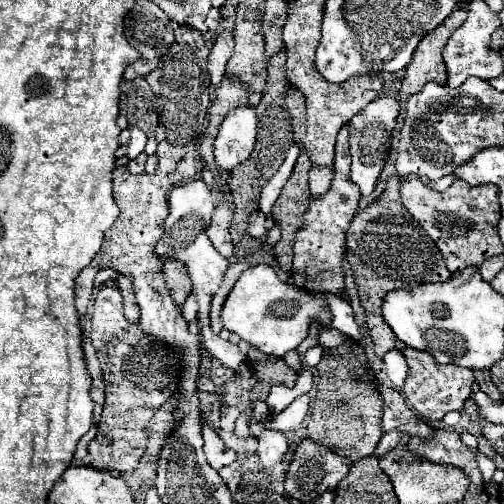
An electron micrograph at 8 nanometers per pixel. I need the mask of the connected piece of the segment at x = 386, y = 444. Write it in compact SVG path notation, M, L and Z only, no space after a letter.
M388 431L388 433L384 433L382 439L380 439L380 443L378 443L378 447L376 447L376 451L374 451L374 455L380 457L380 455L388 453L390 449L394 449L394 447L400 443L400 437L402 437L402 435L400 435L398 431Z

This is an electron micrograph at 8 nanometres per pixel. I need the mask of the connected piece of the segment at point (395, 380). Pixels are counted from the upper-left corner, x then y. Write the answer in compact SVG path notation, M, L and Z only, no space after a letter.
M388 351L384 357L382 357L384 365L386 365L386 373L388 373L388 379L392 381L392 385L396 389L402 387L402 379L406 377L406 361L402 357L400 351Z

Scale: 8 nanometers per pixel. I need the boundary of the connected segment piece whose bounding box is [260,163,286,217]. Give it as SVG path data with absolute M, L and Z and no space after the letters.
M286 163L278 169L278 175L272 177L264 187L262 187L262 193L260 193L260 211L268 217L270 215L270 209L274 205L274 201L278 199L282 187L286 183Z

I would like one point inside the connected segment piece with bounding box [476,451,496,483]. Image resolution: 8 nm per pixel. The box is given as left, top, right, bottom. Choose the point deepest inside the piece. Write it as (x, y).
(487, 467)

